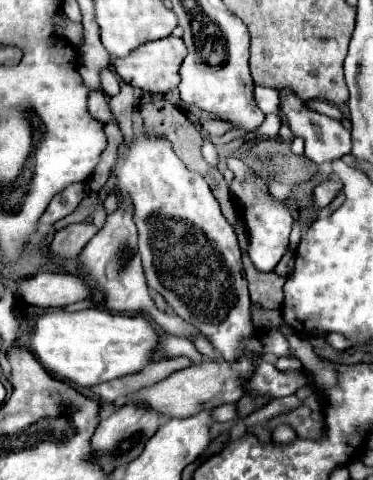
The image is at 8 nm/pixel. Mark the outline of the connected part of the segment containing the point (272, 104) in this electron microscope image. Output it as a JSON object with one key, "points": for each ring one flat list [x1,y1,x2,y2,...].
{"points":[[256,86,254,88,254,96,256,96,256,104,264,114,278,114,278,100,276,100,276,90,272,88,264,88,264,86]]}

